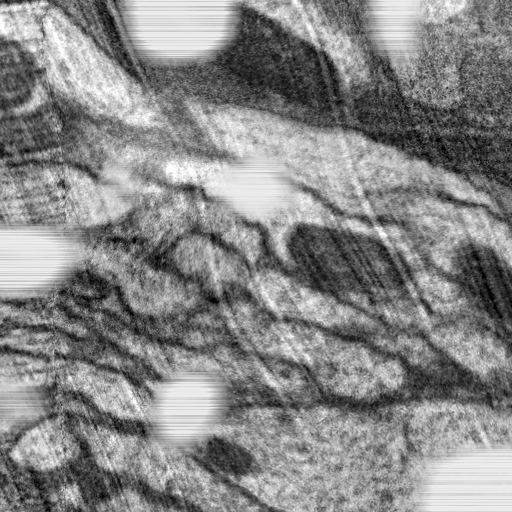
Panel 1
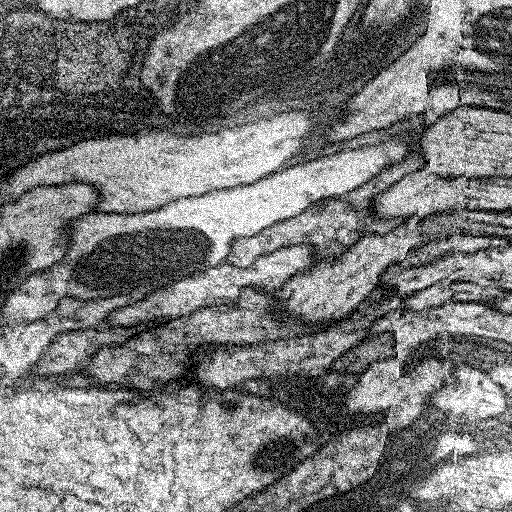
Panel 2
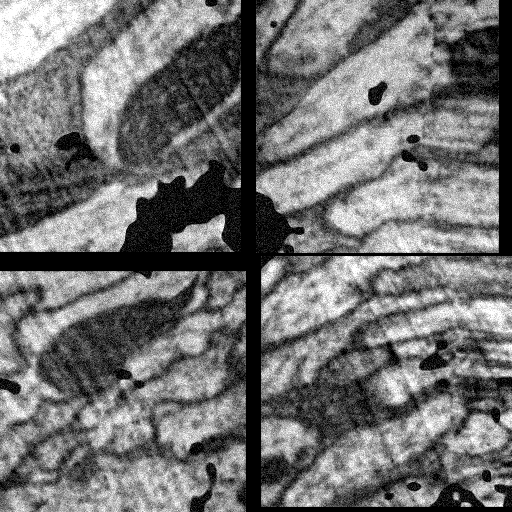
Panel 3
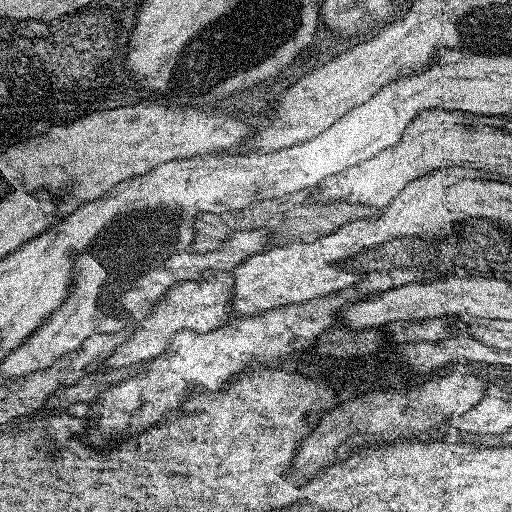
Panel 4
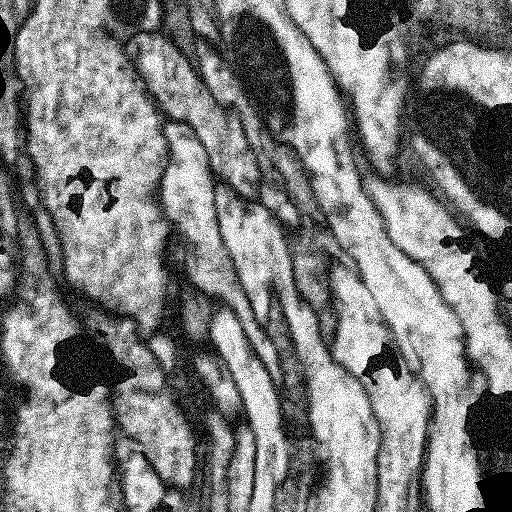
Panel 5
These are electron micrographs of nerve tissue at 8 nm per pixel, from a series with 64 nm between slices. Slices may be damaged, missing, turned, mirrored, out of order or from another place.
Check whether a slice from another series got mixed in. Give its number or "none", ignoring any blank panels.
none

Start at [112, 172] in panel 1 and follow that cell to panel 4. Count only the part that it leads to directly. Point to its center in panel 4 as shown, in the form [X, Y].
[298, 221]

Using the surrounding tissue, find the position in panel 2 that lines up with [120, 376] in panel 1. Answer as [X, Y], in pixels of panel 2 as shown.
[374, 367]

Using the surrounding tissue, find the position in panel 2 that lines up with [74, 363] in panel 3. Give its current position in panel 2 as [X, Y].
[109, 269]

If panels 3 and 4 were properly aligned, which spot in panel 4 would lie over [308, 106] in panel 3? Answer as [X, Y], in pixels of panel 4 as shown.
[342, 80]

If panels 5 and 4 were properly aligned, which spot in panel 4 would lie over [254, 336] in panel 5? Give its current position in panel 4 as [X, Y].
[356, 290]

